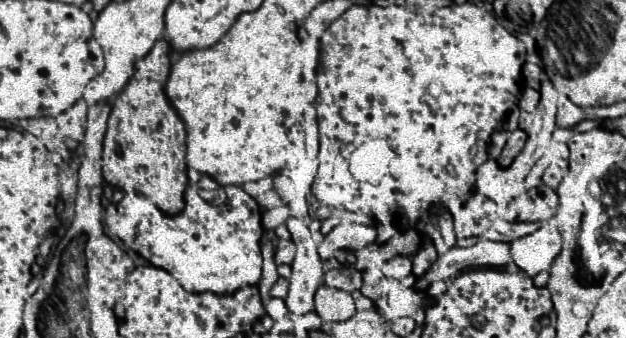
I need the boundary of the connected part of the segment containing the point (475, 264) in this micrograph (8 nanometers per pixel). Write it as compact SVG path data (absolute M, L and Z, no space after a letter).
M478 240L474 246L460 248L454 246L450 252L438 256L438 260L416 278L414 290L428 292L430 284L436 280L452 280L460 272L474 268L506 268L510 264L510 246L492 240Z

